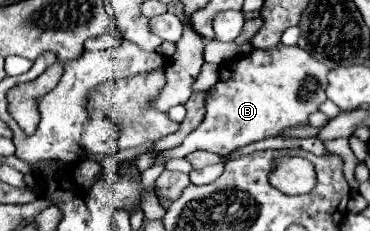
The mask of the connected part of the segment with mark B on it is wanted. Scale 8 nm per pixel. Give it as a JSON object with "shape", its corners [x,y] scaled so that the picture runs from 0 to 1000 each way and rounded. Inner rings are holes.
{"shape":[[[765,190],[727,216],[695,208],[678,242],[608,268],[554,450],[559,494],[549,537],[516,571],[489,632],[424,667],[419,710],[462,684],[500,684],[527,649],[619,667],[630,632],[668,632],[727,589],[754,589],[781,545],[830,537],[830,502],[884,433],[884,312],[889,294],[862,277],[819,208]]]}

